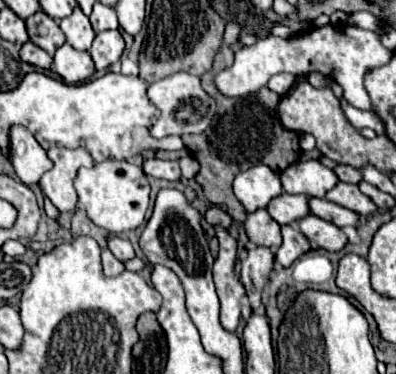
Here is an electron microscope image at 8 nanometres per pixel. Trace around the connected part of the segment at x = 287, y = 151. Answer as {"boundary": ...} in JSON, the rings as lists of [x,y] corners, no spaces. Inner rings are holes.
{"boundary":[[[222,45],[220,51],[214,57],[214,65],[208,73],[204,73],[202,79],[202,89],[214,97],[218,111],[214,115],[212,121],[212,131],[206,131],[206,141],[202,135],[184,135],[182,141],[186,143],[186,147],[190,149],[192,157],[200,163],[200,171],[196,175],[196,181],[200,183],[204,197],[222,207],[228,215],[232,215],[234,221],[244,223],[244,217],[248,215],[244,211],[244,207],[240,205],[240,201],[230,199],[230,191],[232,191],[232,181],[236,177],[236,173],[250,169],[252,165],[264,163],[268,165],[272,171],[282,173],[290,163],[294,163],[300,157],[300,147],[298,147],[298,135],[294,131],[288,131],[282,127],[276,107],[280,103],[280,95],[272,93],[270,89],[262,87],[254,97],[244,97],[244,99],[226,99],[222,97],[214,85],[212,79],[218,71],[222,71],[222,67],[230,67],[234,59],[234,53],[230,47]]]}

